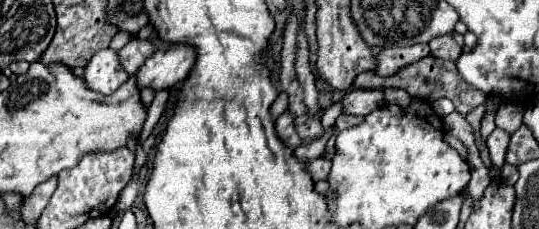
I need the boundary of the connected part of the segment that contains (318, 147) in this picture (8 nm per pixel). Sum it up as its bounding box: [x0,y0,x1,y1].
[295,127,335,161]

